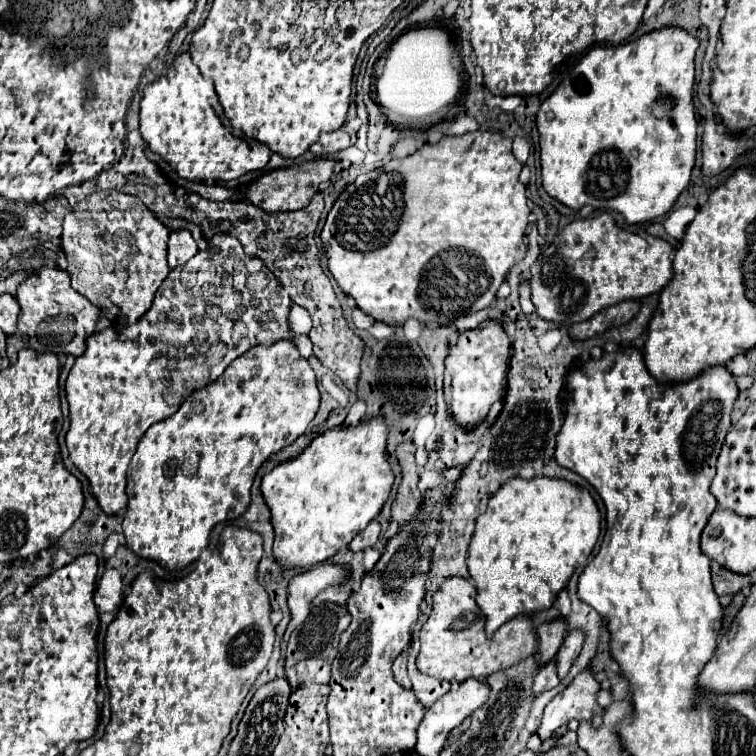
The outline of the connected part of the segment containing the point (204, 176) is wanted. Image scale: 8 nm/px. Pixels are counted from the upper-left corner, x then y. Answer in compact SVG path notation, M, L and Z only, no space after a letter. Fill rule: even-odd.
M188 52L180 54L168 72L144 88L140 102L140 132L148 148L162 156L180 178L226 182L252 170L262 170L272 152L266 144L248 144L236 138L220 120L214 82L204 78Z

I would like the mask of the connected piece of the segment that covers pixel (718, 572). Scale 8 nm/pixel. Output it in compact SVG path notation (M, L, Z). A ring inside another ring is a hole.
M712 562L712 584L718 596L734 596L750 584L750 576L734 574L728 568L722 568L716 562Z

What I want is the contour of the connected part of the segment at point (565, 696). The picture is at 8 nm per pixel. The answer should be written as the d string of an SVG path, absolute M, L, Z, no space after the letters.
M588 666L572 680L572 684L568 684L562 690L560 698L556 696L546 706L538 736L546 740L552 736L556 728L568 724L570 720L588 722L594 716L602 716L604 708L598 706L596 702L598 692L600 692L600 682L594 678L594 670Z

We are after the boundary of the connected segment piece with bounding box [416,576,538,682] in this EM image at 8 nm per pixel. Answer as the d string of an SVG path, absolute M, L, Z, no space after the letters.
M448 578L432 600L434 610L420 630L422 648L416 658L416 666L422 674L448 682L464 682L468 678L486 680L486 676L510 668L538 652L538 636L532 628L532 620L526 614L506 622L494 634L486 634L486 616L476 604L476 588L466 578Z

